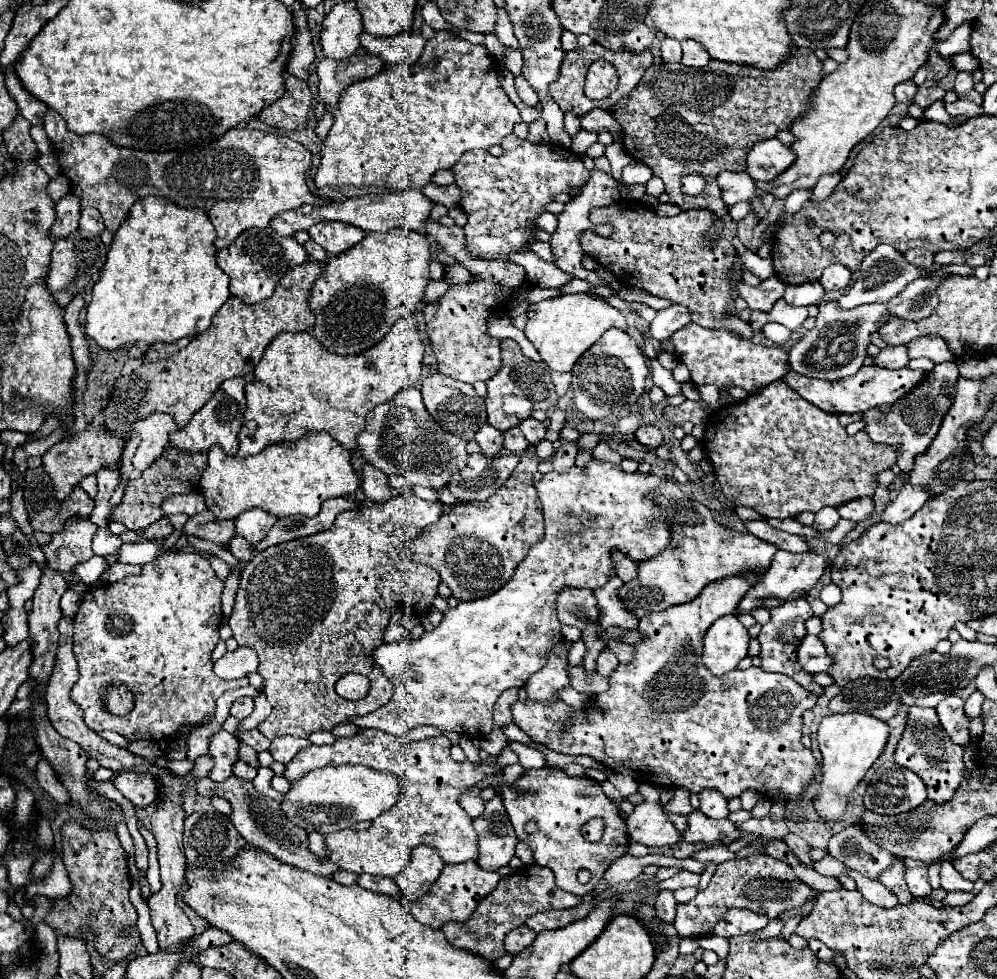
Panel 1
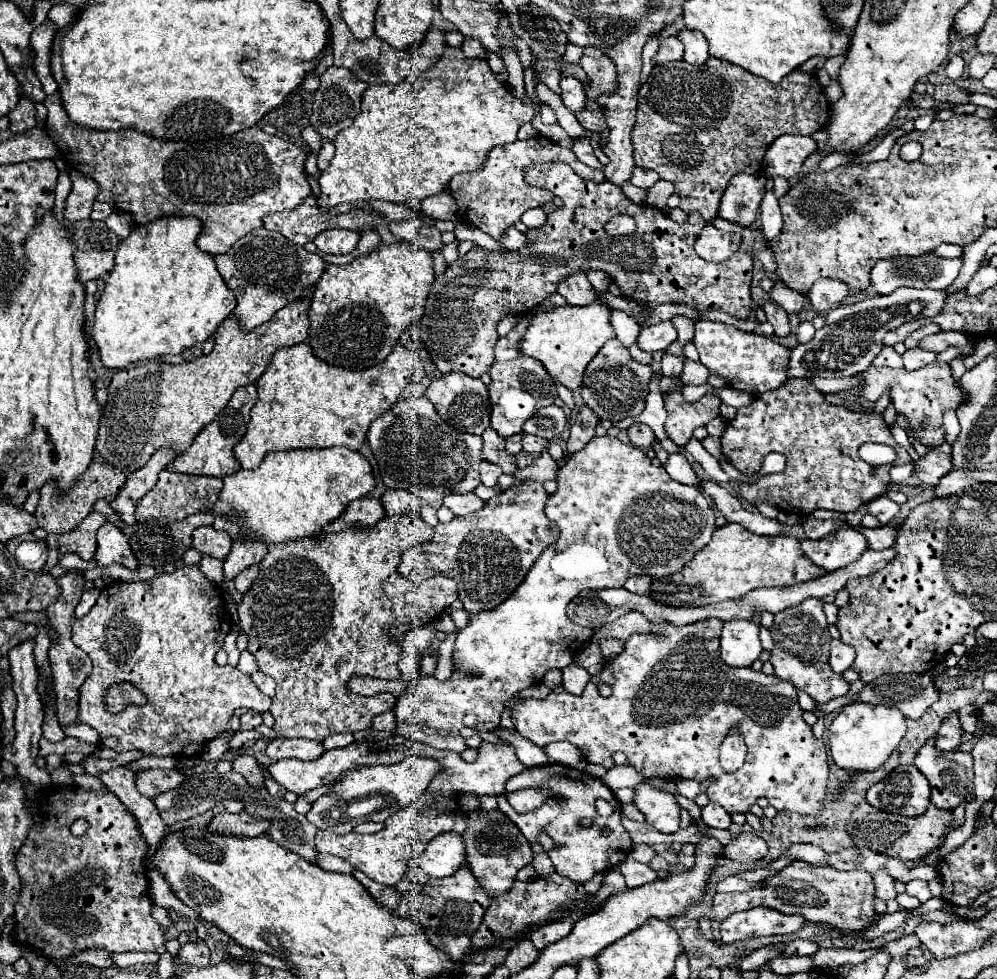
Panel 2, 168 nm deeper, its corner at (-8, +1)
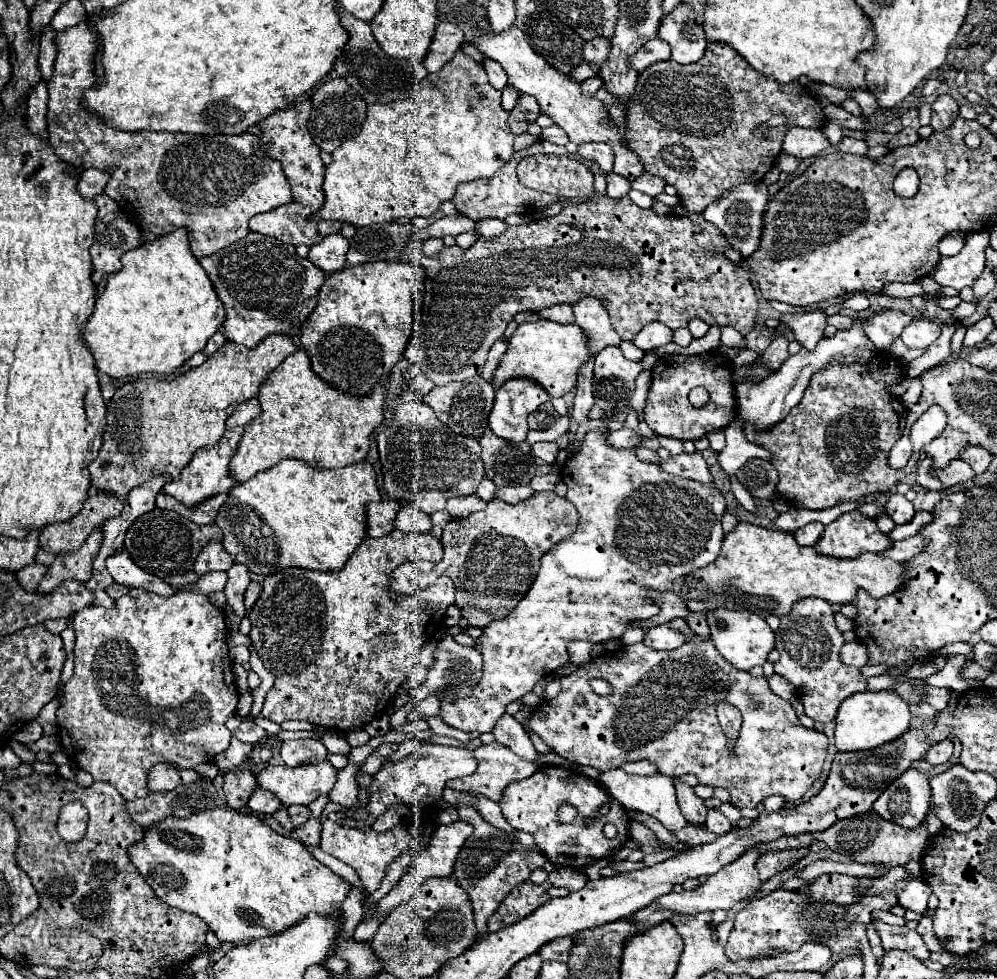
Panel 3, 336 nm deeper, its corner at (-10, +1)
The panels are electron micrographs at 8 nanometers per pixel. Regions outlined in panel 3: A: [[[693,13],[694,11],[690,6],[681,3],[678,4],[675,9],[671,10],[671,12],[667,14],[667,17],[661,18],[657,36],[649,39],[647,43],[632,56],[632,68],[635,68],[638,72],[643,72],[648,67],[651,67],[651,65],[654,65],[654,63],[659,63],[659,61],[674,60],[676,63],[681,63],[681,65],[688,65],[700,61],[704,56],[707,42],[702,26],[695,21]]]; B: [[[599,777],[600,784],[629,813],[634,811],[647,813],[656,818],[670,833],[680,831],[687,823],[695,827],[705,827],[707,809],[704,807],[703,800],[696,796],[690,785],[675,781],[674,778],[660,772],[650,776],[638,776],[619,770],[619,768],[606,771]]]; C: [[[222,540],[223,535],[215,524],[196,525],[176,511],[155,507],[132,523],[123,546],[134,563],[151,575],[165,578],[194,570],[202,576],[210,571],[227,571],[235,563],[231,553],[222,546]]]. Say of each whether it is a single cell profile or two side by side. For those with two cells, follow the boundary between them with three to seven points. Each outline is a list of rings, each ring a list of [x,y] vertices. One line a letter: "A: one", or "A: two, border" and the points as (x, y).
A: two, border (657, 36), (662, 38), (671, 48), (671, 59)
B: two, border (675, 781), (674, 790), (679, 811), (687, 822)
C: two, border (220, 541), (210, 540), (199, 551), (192, 563), (193, 569)

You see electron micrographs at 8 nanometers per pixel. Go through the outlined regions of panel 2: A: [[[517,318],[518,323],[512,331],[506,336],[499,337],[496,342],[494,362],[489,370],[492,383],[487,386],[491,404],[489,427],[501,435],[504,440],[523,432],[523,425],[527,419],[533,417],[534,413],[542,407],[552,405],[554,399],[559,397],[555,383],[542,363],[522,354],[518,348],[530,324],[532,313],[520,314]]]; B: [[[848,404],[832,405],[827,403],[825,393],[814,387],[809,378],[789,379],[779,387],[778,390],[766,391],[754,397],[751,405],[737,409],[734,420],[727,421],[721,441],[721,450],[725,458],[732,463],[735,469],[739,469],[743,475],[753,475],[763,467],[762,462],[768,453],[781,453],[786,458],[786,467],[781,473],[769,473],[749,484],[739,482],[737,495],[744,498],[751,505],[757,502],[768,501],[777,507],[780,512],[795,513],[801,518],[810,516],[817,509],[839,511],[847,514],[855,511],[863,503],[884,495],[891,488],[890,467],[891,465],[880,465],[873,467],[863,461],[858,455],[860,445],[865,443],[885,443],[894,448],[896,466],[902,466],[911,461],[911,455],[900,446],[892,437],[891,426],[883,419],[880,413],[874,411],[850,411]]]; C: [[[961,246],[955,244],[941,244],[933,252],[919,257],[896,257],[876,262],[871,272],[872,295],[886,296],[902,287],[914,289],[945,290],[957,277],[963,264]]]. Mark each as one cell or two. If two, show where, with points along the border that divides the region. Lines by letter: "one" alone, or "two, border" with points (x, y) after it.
A: one
B: one
C: two, border (932, 254), (944, 257), (962, 257)

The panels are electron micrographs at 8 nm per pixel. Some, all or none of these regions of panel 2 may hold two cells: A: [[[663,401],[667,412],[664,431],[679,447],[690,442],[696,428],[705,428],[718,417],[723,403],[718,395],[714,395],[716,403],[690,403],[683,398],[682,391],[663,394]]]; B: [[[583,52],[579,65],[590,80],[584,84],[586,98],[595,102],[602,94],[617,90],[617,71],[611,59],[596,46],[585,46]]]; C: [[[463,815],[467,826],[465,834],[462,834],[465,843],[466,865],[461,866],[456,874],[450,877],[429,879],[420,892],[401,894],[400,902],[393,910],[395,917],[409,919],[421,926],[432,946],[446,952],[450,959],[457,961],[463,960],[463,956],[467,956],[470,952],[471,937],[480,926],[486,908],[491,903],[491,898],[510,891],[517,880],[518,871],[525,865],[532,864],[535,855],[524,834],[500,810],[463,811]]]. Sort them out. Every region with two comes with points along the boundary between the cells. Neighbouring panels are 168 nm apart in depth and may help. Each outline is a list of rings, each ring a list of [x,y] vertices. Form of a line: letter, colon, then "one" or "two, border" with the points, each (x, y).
A: one
B: one
C: two, border (467, 865), (476, 881), (491, 897)

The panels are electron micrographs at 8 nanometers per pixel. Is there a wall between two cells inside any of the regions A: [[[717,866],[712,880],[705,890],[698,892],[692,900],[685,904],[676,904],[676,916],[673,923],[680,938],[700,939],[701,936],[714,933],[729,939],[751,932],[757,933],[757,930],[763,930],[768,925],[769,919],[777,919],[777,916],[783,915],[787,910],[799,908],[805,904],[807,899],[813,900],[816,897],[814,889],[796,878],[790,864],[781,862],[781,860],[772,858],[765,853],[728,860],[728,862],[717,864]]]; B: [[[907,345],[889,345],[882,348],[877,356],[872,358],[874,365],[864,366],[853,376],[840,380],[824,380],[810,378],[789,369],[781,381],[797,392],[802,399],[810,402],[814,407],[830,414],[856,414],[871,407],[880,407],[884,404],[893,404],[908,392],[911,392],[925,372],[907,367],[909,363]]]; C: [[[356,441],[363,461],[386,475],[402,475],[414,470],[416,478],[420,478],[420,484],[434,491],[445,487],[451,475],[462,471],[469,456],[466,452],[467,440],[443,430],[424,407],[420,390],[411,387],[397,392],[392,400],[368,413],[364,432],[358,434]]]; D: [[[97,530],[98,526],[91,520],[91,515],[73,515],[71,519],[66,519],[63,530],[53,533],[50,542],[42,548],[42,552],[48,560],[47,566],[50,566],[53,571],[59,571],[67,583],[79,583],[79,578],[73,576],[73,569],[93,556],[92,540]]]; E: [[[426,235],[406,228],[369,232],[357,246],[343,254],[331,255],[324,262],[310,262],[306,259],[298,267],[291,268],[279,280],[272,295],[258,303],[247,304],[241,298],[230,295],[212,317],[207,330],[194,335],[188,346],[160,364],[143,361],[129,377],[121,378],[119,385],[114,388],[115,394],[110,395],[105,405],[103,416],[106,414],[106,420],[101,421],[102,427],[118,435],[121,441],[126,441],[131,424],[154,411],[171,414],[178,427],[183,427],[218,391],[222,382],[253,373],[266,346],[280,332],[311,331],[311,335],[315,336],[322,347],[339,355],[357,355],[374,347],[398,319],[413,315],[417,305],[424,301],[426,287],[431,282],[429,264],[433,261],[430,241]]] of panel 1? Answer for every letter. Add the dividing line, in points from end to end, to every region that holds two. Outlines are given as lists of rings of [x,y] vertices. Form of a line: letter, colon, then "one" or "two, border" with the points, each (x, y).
A: two, border (768, 919), (761, 913), (743, 907), (731, 907), (713, 926), (713, 932)
B: two, border (874, 365), (889, 368), (906, 367)
C: one
D: one
E: two, border (326, 261), (323, 271), (313, 283), (309, 298), (309, 308), (314, 316), (311, 330)

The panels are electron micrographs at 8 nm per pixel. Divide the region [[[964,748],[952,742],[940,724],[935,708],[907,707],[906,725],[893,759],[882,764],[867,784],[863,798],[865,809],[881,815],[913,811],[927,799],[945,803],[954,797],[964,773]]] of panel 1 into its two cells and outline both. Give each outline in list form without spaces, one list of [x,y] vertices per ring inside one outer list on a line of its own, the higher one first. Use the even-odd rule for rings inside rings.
[[[907,707],[906,725],[898,742],[893,759],[896,764],[915,772],[926,783],[927,799],[945,803],[954,797],[964,773],[964,748],[952,742],[940,724],[935,708]]]
[[[888,760],[874,772],[863,798],[865,809],[881,815],[913,811],[927,800],[926,783],[911,772]]]

